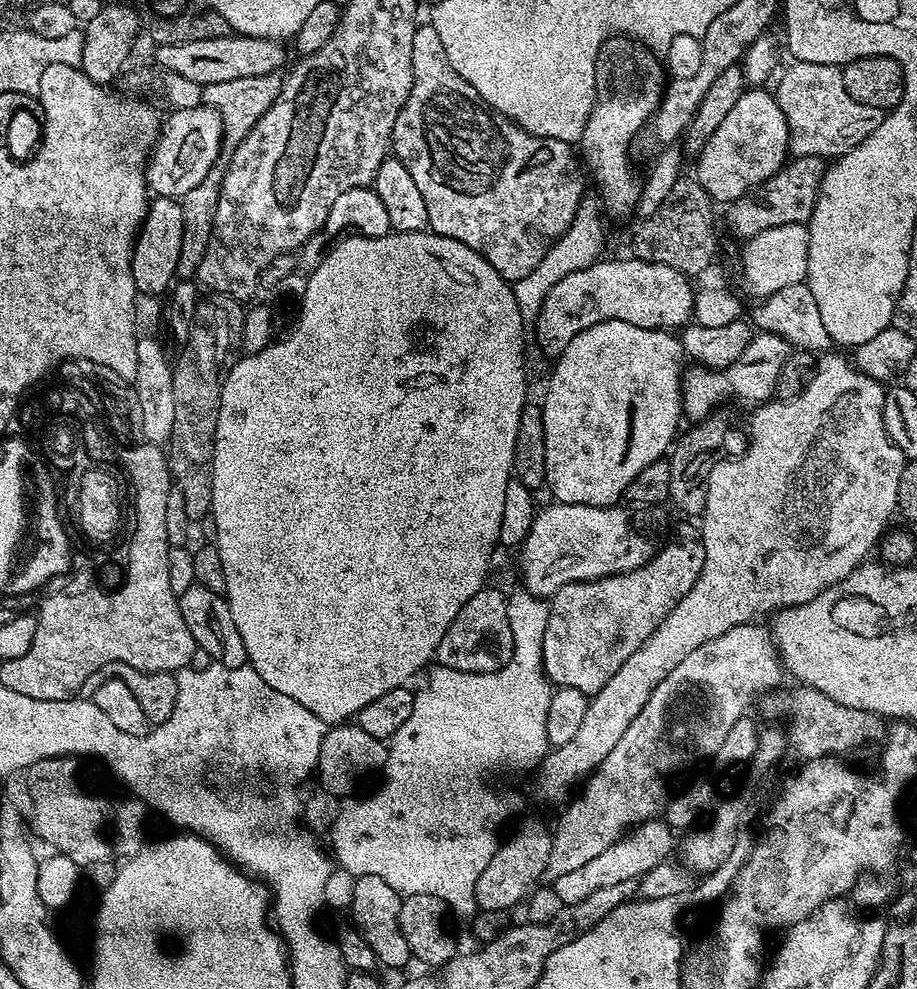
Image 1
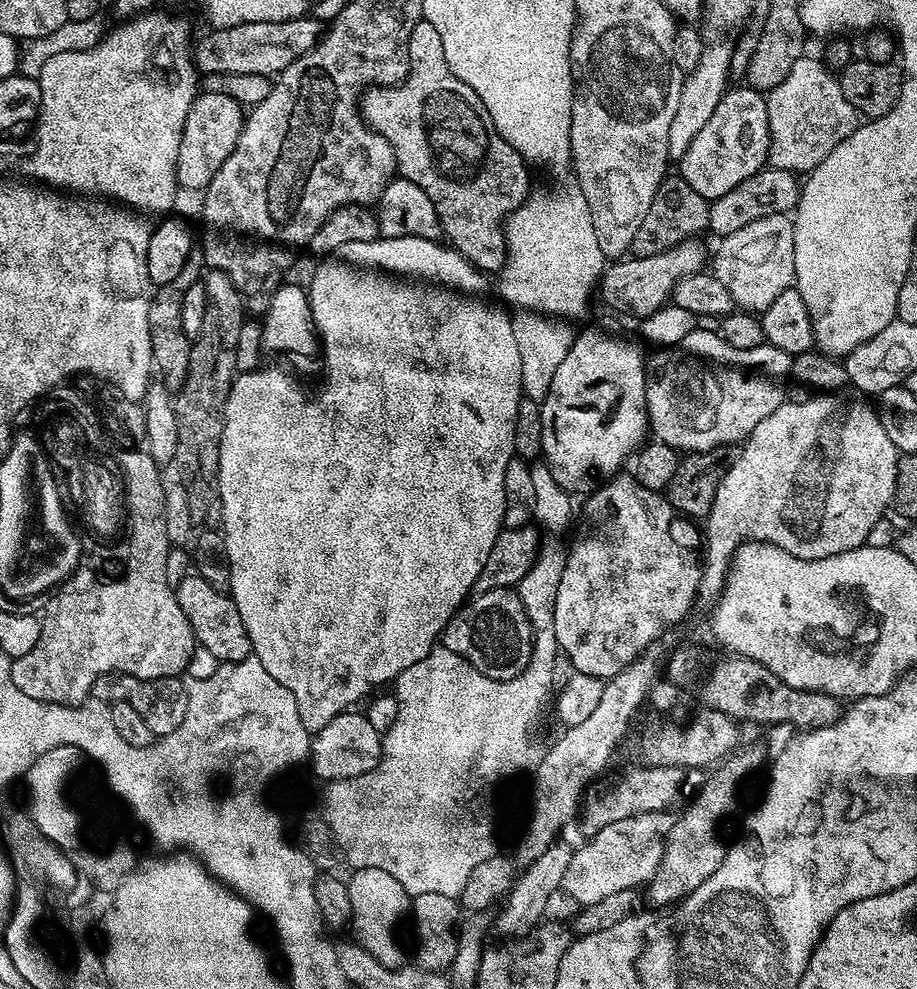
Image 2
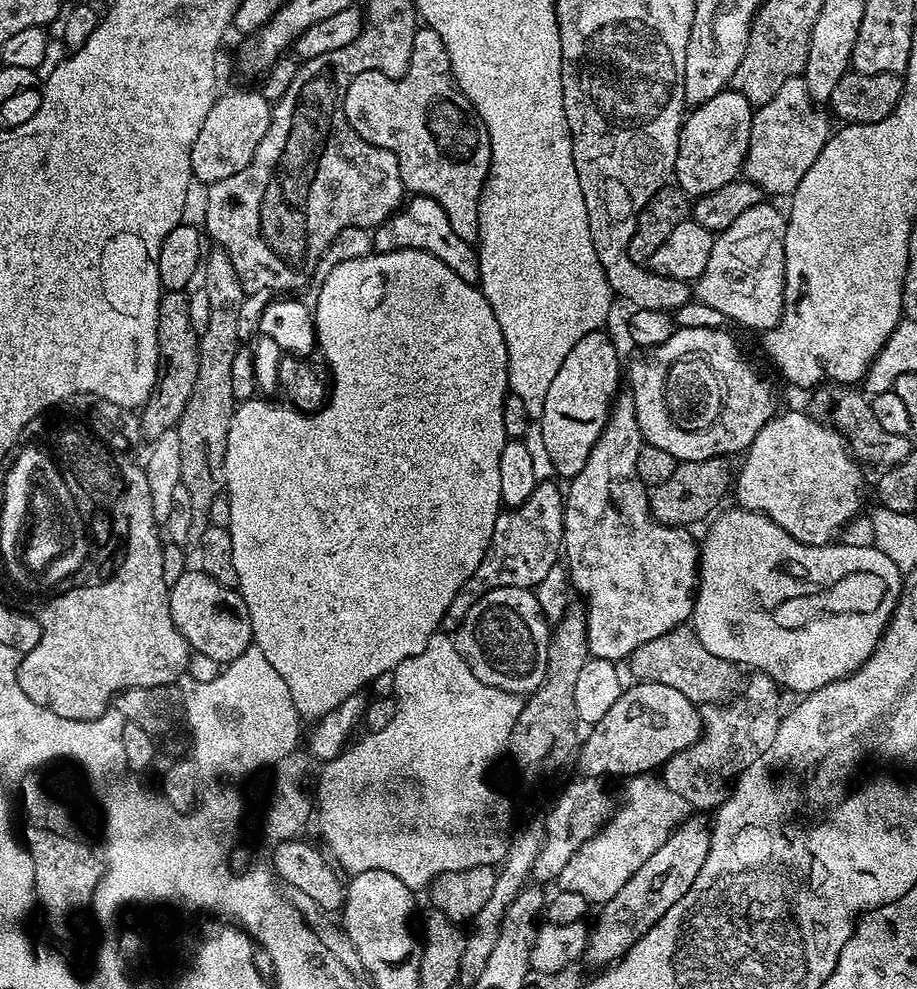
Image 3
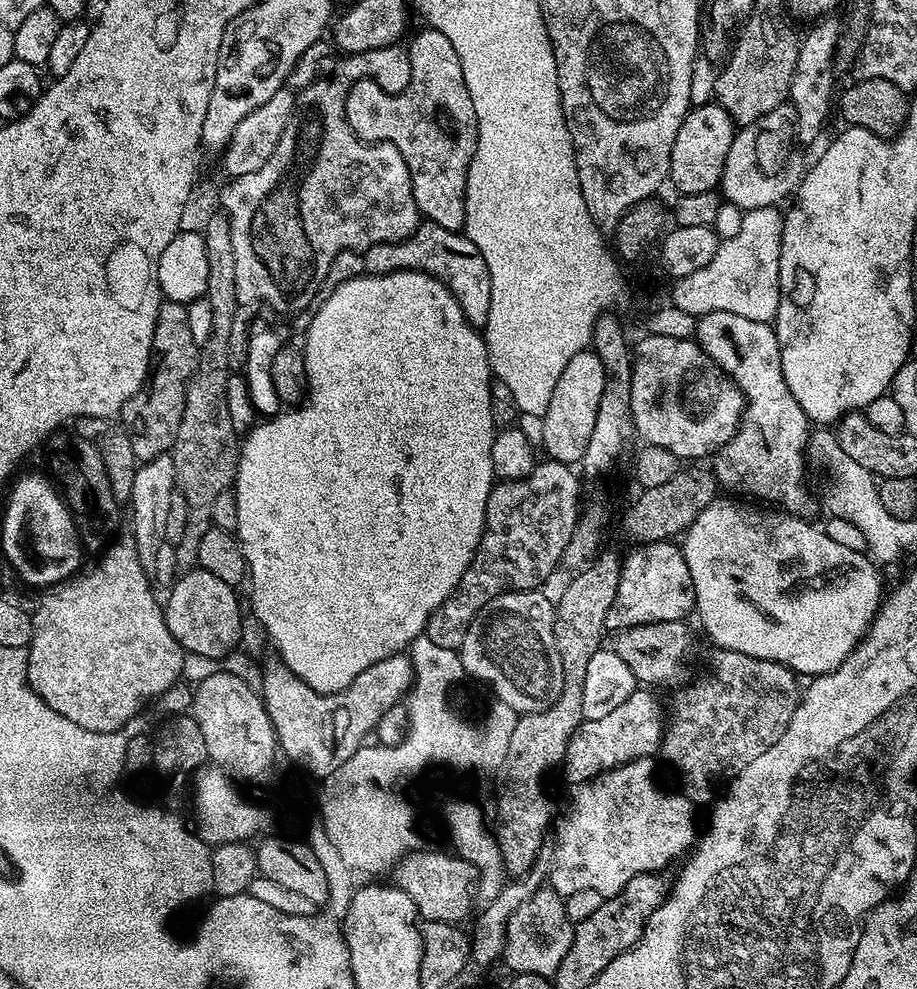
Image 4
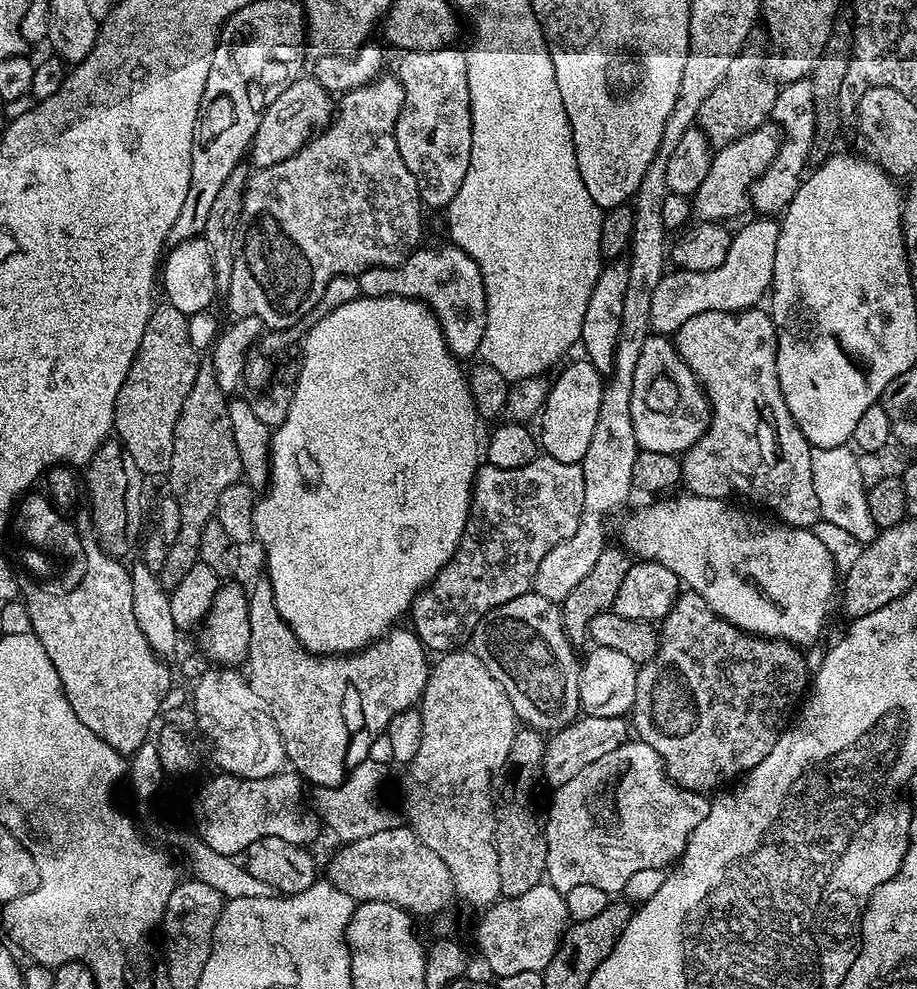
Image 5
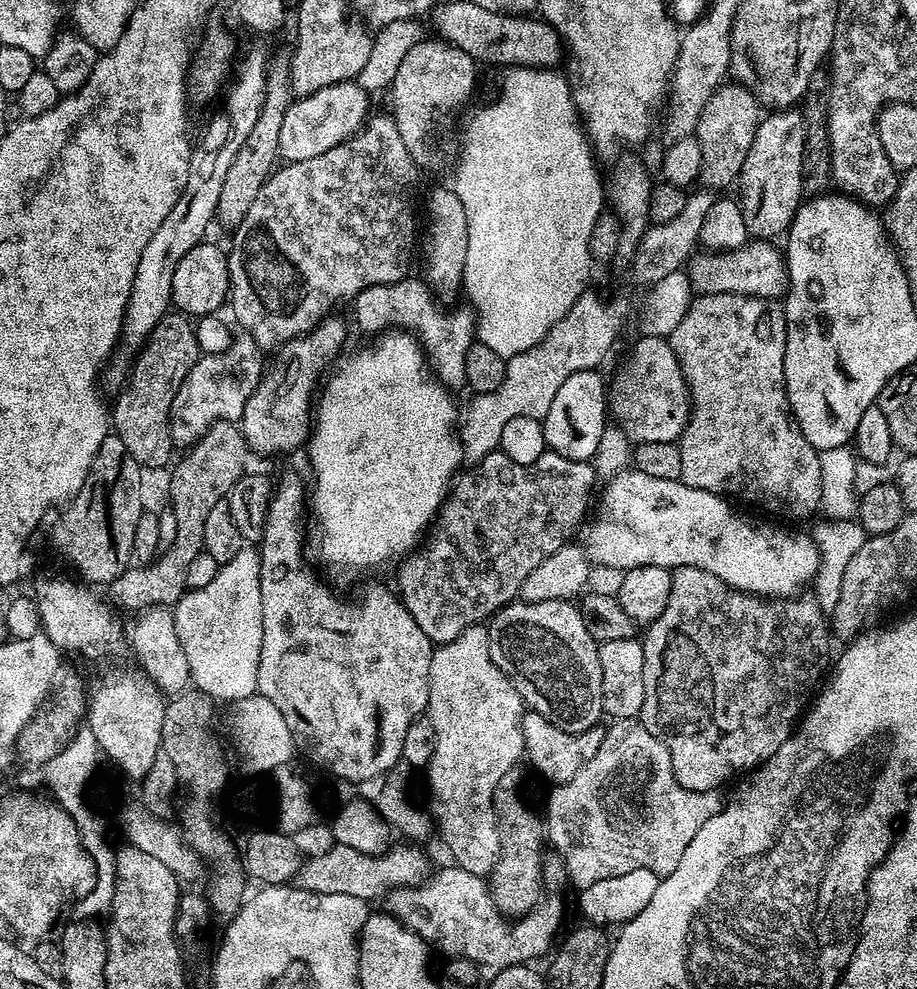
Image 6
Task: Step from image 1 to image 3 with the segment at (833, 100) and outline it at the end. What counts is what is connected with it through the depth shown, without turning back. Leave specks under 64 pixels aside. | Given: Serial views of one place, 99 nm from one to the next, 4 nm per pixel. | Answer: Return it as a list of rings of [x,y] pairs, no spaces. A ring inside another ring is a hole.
[[[795,76],[784,83],[782,90],[778,90],[770,102],[753,111],[750,146],[742,172],[747,180],[760,187],[761,193],[788,198],[798,182],[806,178],[806,170],[814,166],[814,158],[822,154],[828,137],[834,131],[833,125],[828,125],[829,113],[820,108],[823,107],[810,98],[803,79]]]

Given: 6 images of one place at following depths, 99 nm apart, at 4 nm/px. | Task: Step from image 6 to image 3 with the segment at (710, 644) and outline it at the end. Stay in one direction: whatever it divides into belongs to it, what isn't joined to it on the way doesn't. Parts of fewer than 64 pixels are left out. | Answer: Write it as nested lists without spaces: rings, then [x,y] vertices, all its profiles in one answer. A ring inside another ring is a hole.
[[[756,672],[743,681],[739,693],[722,704],[706,704],[700,708],[700,739],[664,763],[662,779],[674,794],[686,798],[689,809],[715,810],[724,803],[730,782],[758,762],[778,734],[782,719],[782,689],[765,672]]]

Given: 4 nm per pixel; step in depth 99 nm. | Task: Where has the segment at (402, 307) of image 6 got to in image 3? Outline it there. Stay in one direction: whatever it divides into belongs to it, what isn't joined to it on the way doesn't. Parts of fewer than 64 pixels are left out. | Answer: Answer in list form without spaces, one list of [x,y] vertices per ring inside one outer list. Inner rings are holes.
[[[413,195],[405,199],[399,210],[389,220],[379,224],[371,235],[372,247],[377,252],[393,252],[407,248],[422,250],[446,262],[446,266],[450,266],[450,270],[454,270],[458,278],[473,282],[480,279],[480,257],[477,249],[469,241],[458,238],[458,234],[454,234],[454,226],[450,226],[450,218],[446,218],[446,210],[442,210],[442,206],[438,206],[438,202],[434,202],[432,198]]]

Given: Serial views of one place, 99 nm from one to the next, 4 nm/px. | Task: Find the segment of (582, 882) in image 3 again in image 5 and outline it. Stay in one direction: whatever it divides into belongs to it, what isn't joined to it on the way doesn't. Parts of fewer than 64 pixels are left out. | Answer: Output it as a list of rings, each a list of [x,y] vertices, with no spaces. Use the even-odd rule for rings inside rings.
[[[639,738],[629,739],[627,744],[610,750],[610,754],[590,762],[584,770],[579,771],[570,781],[551,793],[552,805],[547,805],[544,833],[546,834],[546,880],[566,894],[573,884],[577,883],[578,872],[586,878],[587,883],[605,890],[612,890],[616,880],[623,882],[630,878],[630,874],[638,874],[638,870],[651,868],[667,869],[675,865],[684,855],[688,847],[688,840],[692,832],[708,816],[710,803],[707,795],[691,792],[672,783],[668,778],[663,760],[654,758],[652,748],[646,741]],[[576,828],[584,828],[584,834],[576,834]],[[584,836],[584,840],[580,840]],[[574,852],[576,860],[584,858],[584,864],[576,869],[574,866]],[[584,852],[584,854],[580,854]]]

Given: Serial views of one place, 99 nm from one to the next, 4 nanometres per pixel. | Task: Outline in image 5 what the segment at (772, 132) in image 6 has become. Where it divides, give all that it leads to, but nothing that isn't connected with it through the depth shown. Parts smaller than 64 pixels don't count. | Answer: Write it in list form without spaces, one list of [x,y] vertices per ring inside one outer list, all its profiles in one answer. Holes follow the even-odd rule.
[[[805,78],[802,80],[794,80],[783,85],[776,93],[776,101],[774,102],[774,110],[770,117],[771,123],[779,128],[782,133],[780,141],[780,149],[776,151],[776,156],[770,163],[768,168],[763,172],[758,179],[752,184],[750,193],[750,204],[754,209],[757,208],[757,213],[763,214],[765,217],[772,218],[777,214],[783,213],[788,207],[788,203],[794,198],[794,194],[800,189],[800,181],[805,175],[806,167],[812,155],[812,143],[814,142],[814,90],[812,89],[811,79]]]

